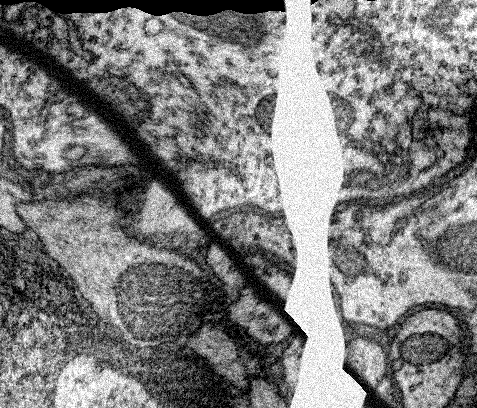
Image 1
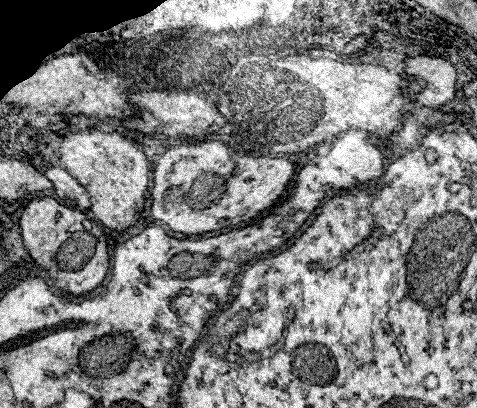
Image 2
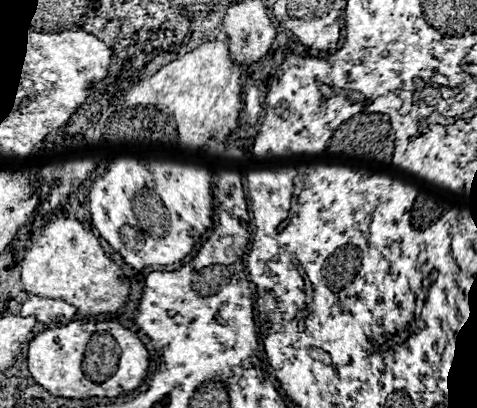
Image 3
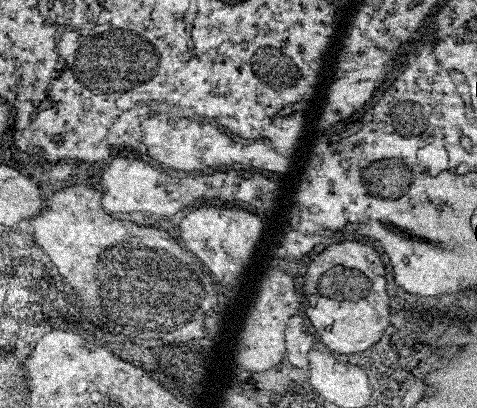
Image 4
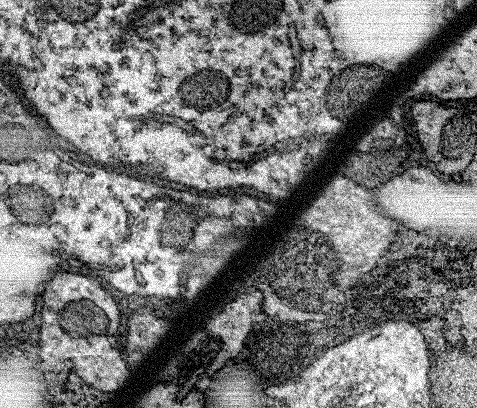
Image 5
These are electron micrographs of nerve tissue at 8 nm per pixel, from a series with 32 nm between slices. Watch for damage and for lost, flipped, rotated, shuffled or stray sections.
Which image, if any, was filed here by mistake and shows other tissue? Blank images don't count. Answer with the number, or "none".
none

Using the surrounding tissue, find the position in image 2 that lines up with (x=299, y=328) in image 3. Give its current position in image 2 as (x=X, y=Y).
(x=236, y=366)

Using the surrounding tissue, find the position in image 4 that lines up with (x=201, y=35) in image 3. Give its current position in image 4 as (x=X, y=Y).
(x=30, y=248)

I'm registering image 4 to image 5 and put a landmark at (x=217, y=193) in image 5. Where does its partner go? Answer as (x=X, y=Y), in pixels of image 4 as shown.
(x=266, y=174)

